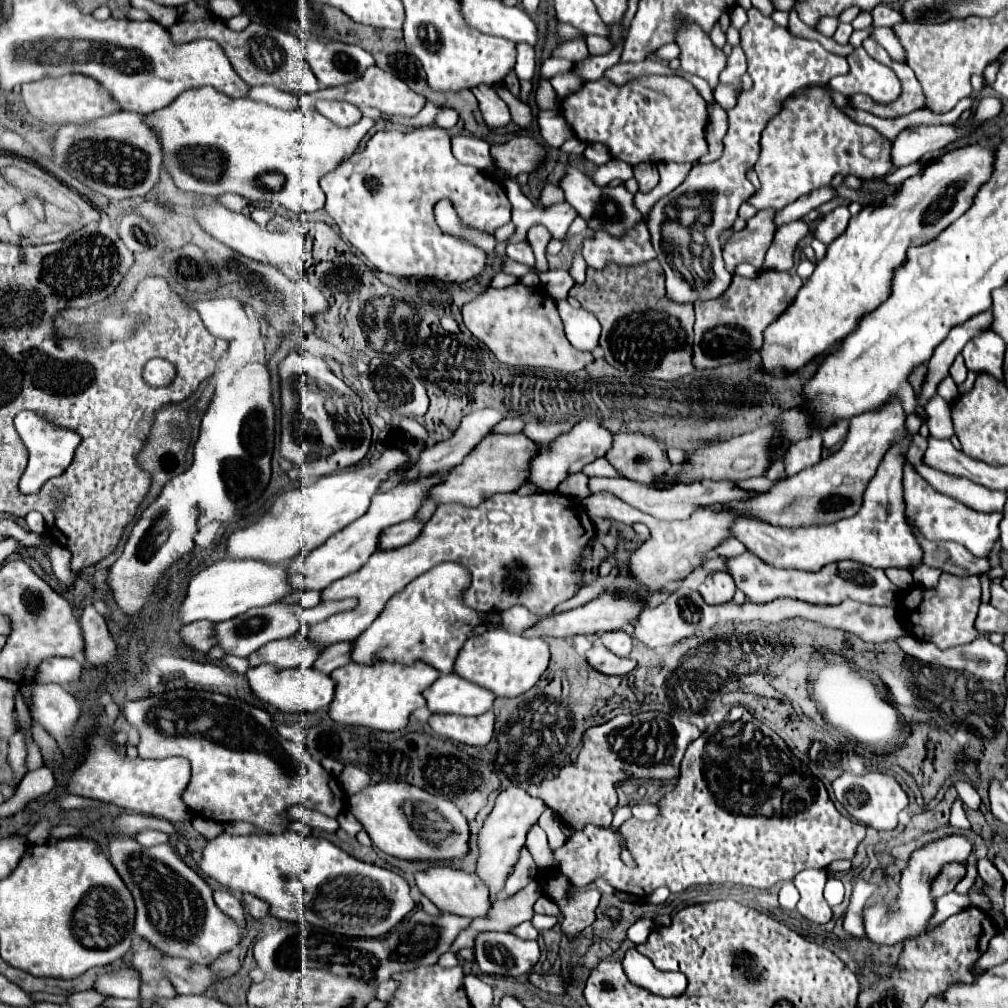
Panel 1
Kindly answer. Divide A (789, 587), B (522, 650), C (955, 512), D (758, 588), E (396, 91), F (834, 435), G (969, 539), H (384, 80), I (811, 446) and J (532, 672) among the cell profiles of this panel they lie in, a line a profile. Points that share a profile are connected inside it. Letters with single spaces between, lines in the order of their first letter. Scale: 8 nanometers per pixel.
A D
B J
C G
E H
F
I

